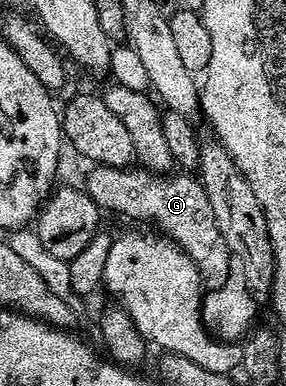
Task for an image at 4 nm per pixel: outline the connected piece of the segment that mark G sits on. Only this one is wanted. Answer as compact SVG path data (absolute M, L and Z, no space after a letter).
M98 163L88 168L82 187L101 212L117 211L120 215L128 214L132 219L148 219L152 215L155 228L173 239L184 250L186 257L194 261L194 269L198 269L201 284L208 291L217 291L226 285L230 273L226 241L222 241L222 233L218 233L210 197L206 197L206 189L195 174L168 173L158 177L155 172L147 171L140 165L111 167Z

